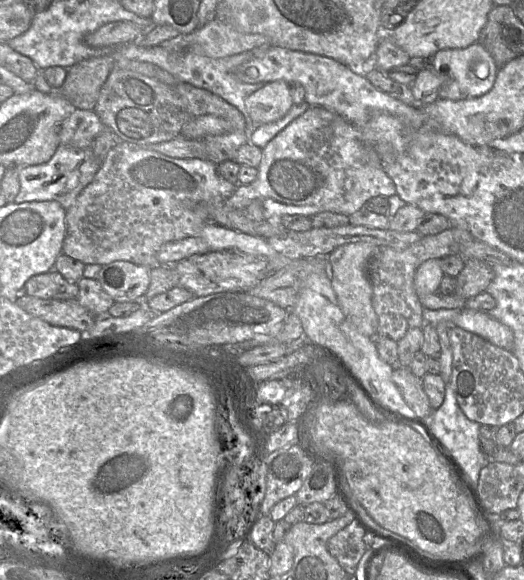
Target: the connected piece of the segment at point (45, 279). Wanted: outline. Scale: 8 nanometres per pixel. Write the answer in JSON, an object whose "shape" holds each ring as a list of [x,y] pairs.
{"shape":[[[53,269],[30,277],[23,293],[41,299],[76,300],[79,289],[77,283],[68,281]]]}

